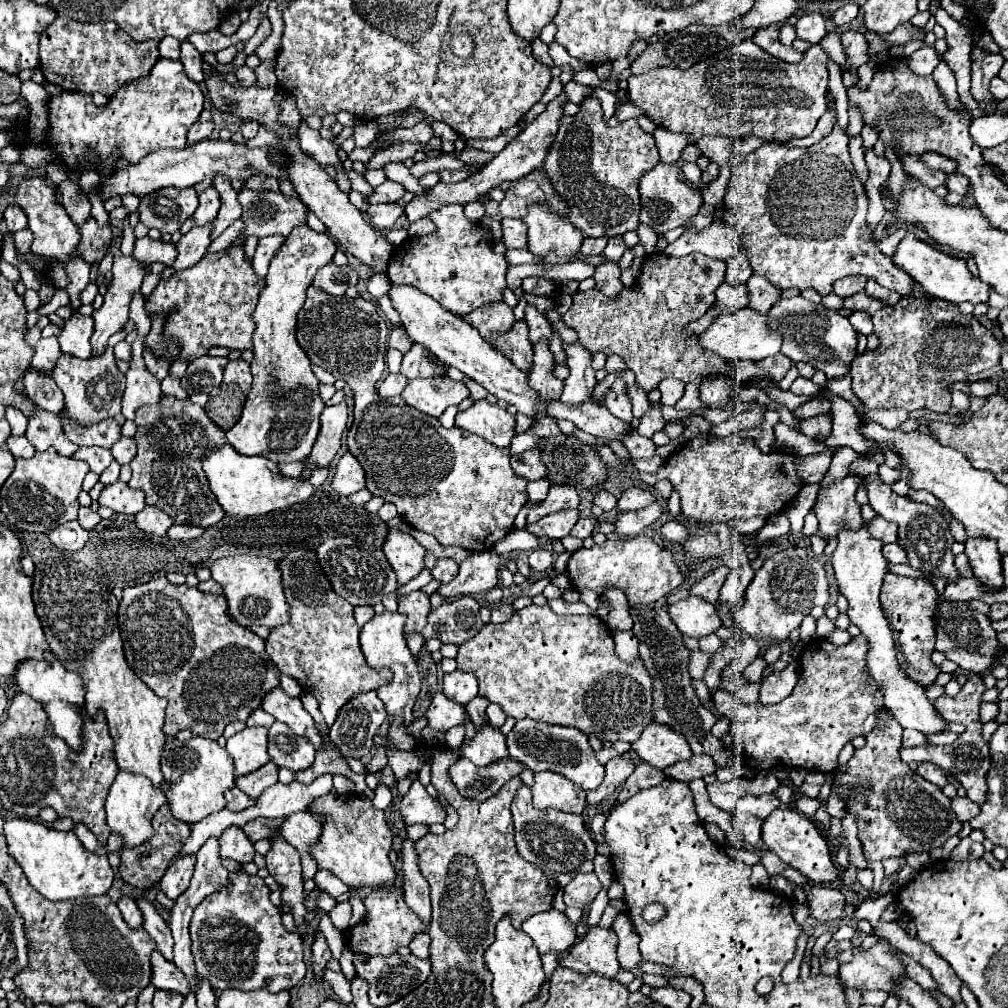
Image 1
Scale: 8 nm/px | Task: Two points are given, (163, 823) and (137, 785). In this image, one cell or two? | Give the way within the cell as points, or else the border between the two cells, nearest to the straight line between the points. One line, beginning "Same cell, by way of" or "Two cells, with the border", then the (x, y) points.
Two cells, with the border (123, 848), (135, 848), (141, 845), (141, 843), (150, 840), (153, 836), (151, 819), (154, 818), (154, 814), (159, 810), (159, 807), (166, 804)

